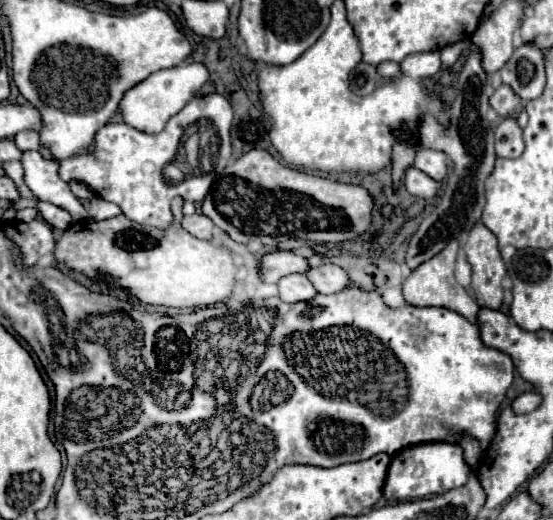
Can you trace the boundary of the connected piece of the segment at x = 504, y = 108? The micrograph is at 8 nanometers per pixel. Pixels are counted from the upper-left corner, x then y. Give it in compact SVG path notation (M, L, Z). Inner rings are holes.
M505 84L495 90L489 102L499 116L511 116L521 106L521 98L517 98L517 94L513 94L513 88Z

